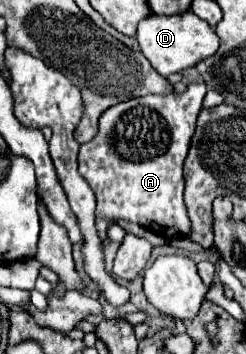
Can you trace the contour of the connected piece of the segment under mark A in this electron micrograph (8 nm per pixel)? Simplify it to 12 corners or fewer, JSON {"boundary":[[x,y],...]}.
{"boundary":[[207,86],[107,108],[79,150],[111,218],[191,234],[183,160]]}

